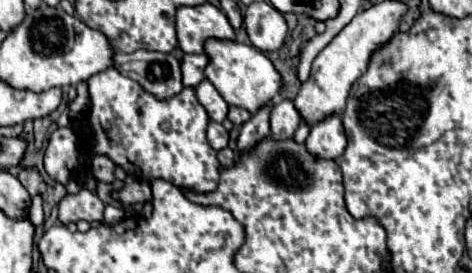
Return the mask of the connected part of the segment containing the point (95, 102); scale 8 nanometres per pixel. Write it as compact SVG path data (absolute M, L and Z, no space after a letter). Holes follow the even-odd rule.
M108 68L88 80L88 92L90 108L86 126L64 126L50 136L44 152L44 170L52 180L66 186L76 178L76 168L84 168L84 154L104 154L128 176L136 176L148 184L160 178L172 182L180 190L216 190L220 164L216 150L212 150L206 140L210 118L196 100L194 88L186 86L180 94L158 100L132 78L120 74L116 68ZM162 124L168 124L168 132L160 128Z

